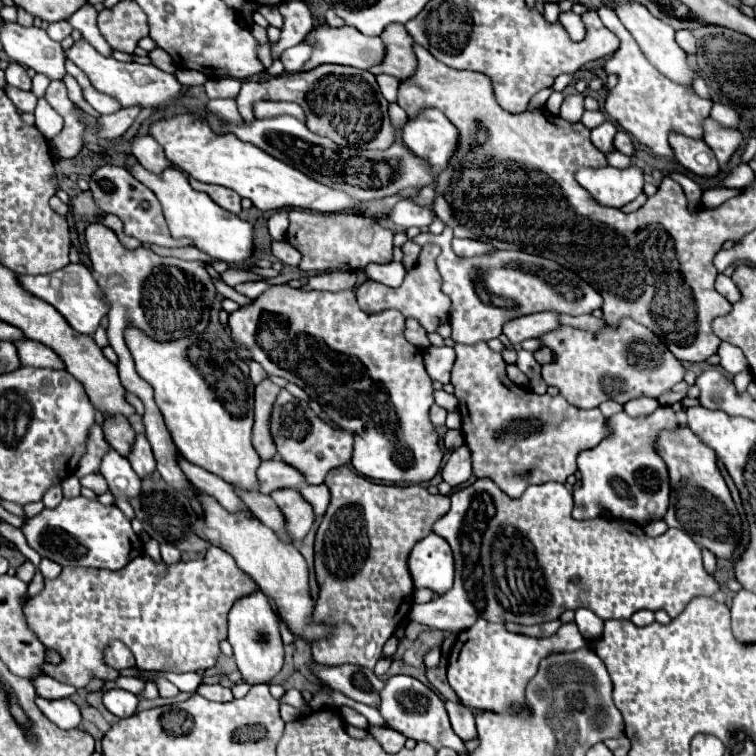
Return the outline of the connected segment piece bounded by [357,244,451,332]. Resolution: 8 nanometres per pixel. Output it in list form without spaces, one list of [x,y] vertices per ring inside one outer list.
[[[425,244],[421,254],[419,254],[419,260],[415,264],[415,268],[407,272],[407,276],[405,276],[405,280],[403,280],[403,284],[399,288],[389,288],[385,284],[371,282],[371,280],[363,282],[357,288],[357,302],[359,302],[359,306],[365,312],[381,312],[381,310],[395,308],[405,318],[415,318],[427,332],[435,332],[439,324],[449,320],[449,312],[451,312],[449,298],[441,292],[441,276],[439,276],[437,266],[435,266],[437,254],[439,254],[437,244]]]

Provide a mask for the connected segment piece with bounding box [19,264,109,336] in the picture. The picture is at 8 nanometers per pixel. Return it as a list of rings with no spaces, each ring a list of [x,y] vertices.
[[[69,264],[53,274],[47,274],[47,276],[19,276],[19,282],[33,296],[39,296],[41,300],[49,302],[77,334],[93,336],[95,330],[99,328],[103,316],[109,312],[105,294],[97,286],[93,274],[83,264]]]

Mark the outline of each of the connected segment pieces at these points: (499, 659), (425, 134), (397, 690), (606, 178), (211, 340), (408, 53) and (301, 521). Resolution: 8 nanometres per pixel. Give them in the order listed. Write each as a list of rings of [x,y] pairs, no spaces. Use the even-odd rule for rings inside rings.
[[[477,620],[477,624],[461,634],[449,652],[447,678],[461,704],[471,710],[505,712],[509,704],[523,704],[525,684],[535,676],[539,662],[547,654],[571,652],[583,648],[587,642],[579,634],[577,624],[563,624],[551,638],[531,638],[505,630],[505,624]]]
[[[425,108],[417,116],[407,118],[401,128],[403,144],[417,156],[429,156],[435,172],[441,172],[453,156],[457,144],[457,130],[449,118],[437,108]]]
[[[391,676],[385,682],[385,688],[381,690],[379,698],[381,702],[377,710],[383,716],[387,728],[397,730],[405,738],[413,738],[415,742],[427,742],[435,750],[439,750],[441,746],[447,746],[447,748],[453,748],[455,752],[465,752],[463,740],[459,740],[459,736],[455,736],[455,732],[451,730],[443,700],[419,680],[411,676]]]
[[[613,166],[581,168],[575,180],[597,204],[609,208],[623,208],[643,190],[643,172],[637,166],[629,166],[627,170],[617,170]]]
[[[135,326],[125,328],[125,342],[133,354],[137,374],[153,388],[155,402],[163,414],[165,426],[177,446],[179,454],[185,456],[191,464],[205,468],[227,480],[233,486],[241,486],[245,490],[257,488],[257,468],[261,458],[253,452],[251,446],[251,428],[253,428],[253,382],[249,378],[249,366],[219,340],[215,334],[191,334],[179,340],[157,342]]]
[[[391,24],[381,34],[381,40],[385,44],[385,58],[379,66],[371,66],[371,74],[393,74],[399,80],[405,76],[411,76],[417,66],[417,58],[413,56],[413,38],[409,32],[405,32],[403,24]]]
[[[285,488],[281,492],[273,492],[271,498],[283,512],[289,538],[293,542],[301,542],[307,536],[307,532],[311,530],[313,520],[315,520],[315,514],[309,508],[309,504],[305,504],[305,500],[301,500],[297,490],[289,490],[289,488]]]

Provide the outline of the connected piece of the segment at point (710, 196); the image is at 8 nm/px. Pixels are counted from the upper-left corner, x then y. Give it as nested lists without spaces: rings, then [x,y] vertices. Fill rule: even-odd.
[[[712,188],[703,191],[701,201],[705,207],[715,208],[741,192],[743,192],[743,189]]]

